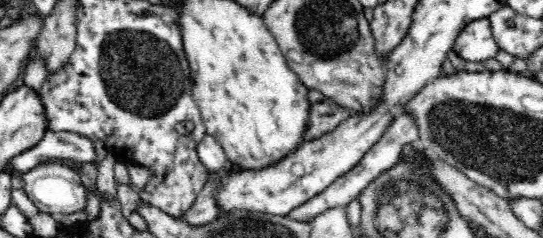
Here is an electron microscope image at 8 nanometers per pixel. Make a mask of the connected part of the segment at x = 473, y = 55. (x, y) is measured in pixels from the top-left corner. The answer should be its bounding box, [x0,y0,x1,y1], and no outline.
[453,18,499,64]

